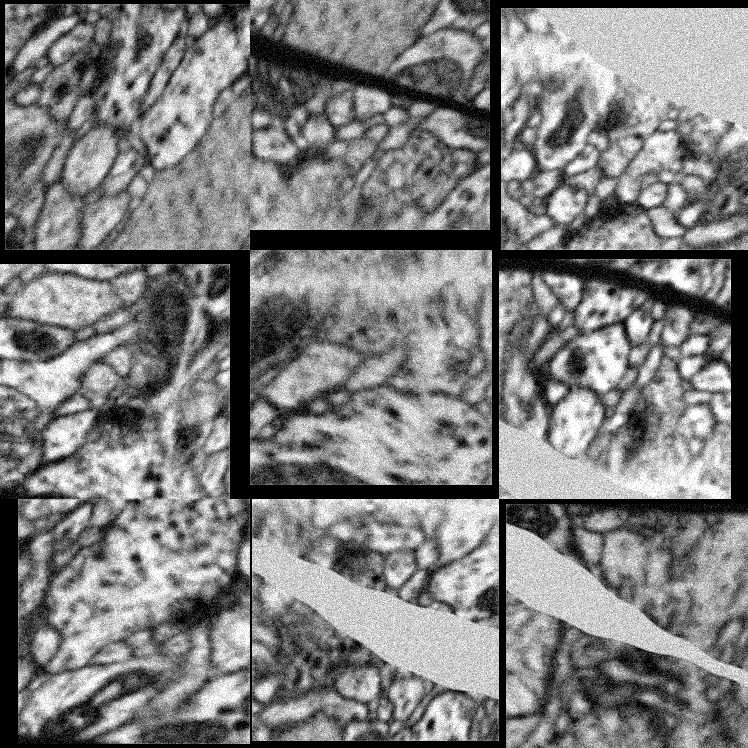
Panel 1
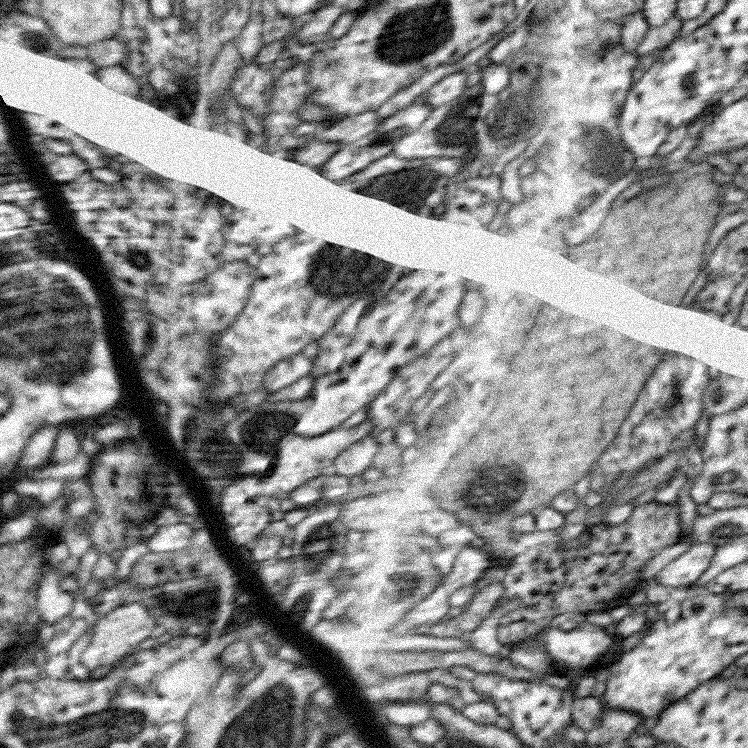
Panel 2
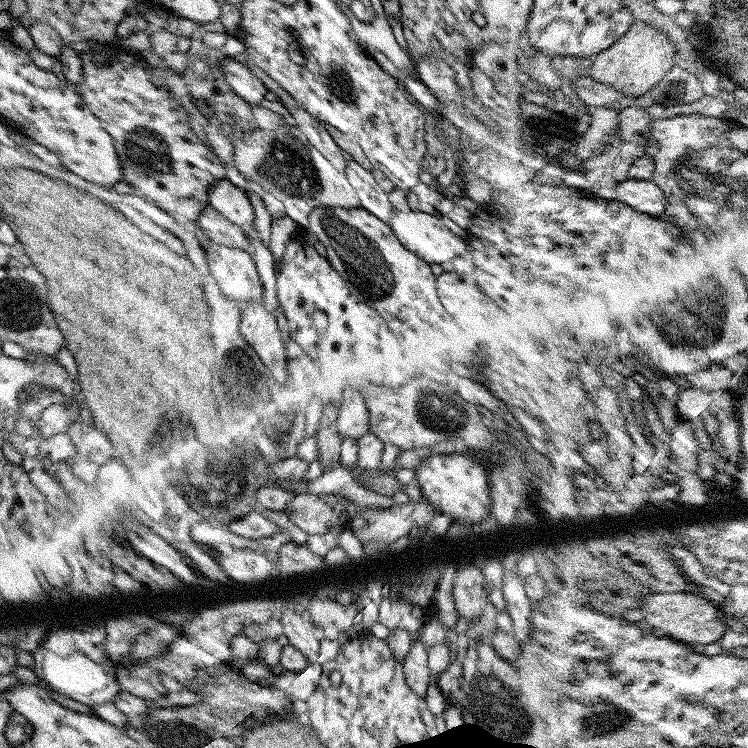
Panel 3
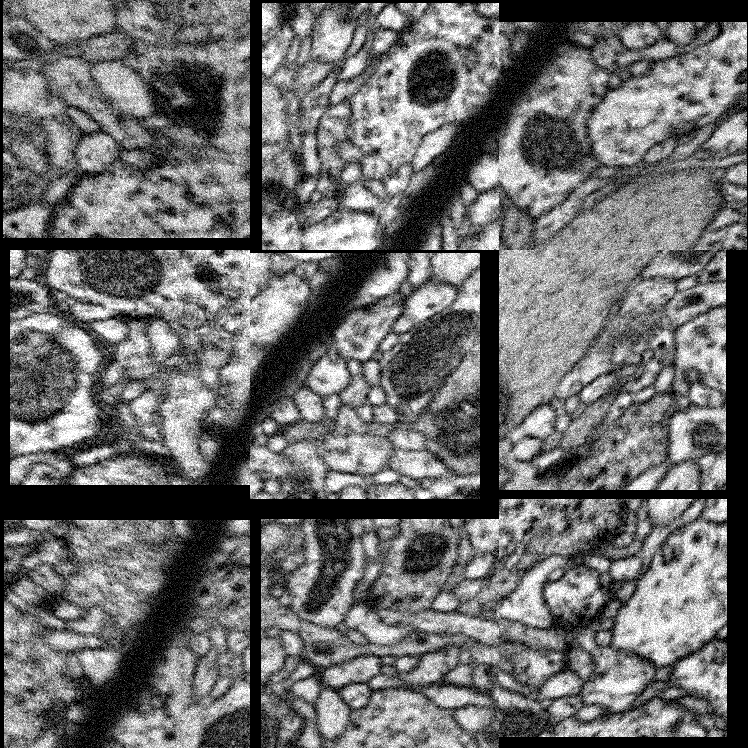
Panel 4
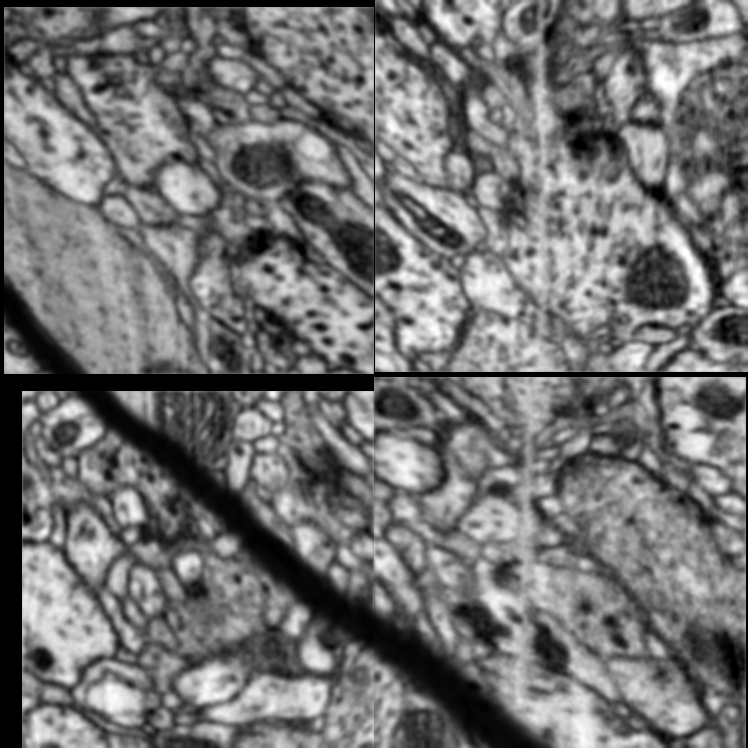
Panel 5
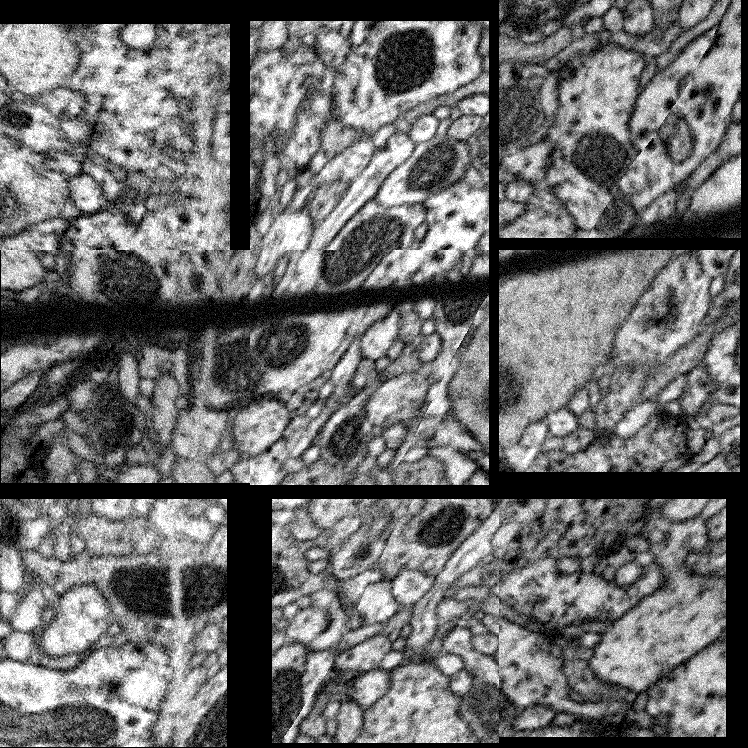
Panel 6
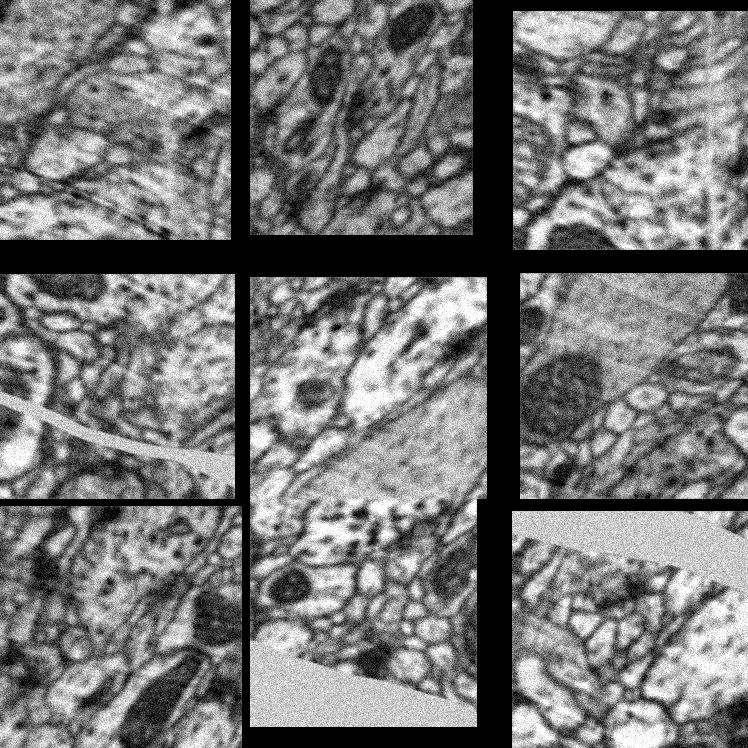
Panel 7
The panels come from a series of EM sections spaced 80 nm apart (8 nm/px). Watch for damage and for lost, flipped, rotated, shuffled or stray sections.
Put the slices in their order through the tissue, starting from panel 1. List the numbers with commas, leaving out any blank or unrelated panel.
1, 5, 7, 3, 4, 2, 6

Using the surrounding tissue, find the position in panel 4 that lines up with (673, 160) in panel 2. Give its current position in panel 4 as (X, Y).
(656, 170)

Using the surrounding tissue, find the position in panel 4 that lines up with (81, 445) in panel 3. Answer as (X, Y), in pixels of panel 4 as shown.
(578, 388)

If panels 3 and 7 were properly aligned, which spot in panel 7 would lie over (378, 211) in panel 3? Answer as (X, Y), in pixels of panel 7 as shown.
(131, 662)

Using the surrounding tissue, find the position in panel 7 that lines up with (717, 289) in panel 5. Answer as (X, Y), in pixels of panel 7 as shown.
(518, 242)

